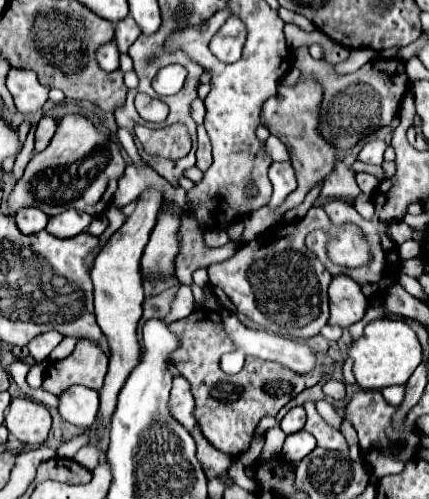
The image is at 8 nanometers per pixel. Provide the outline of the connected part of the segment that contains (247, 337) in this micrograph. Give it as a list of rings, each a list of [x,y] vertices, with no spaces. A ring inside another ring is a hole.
[[[222,312],[222,320],[224,320],[224,326],[226,326],[226,332],[228,336],[236,342],[237,349],[233,353],[225,354],[220,361],[221,369],[227,374],[236,374],[244,366],[244,362],[247,356],[256,356],[256,358],[262,358],[262,360],[274,360],[294,372],[312,372],[316,368],[316,352],[304,344],[304,342],[298,342],[298,340],[290,340],[290,338],[282,338],[278,334],[268,334],[264,330],[254,330],[254,328],[246,328],[244,324],[240,324],[240,320],[236,318],[236,314],[232,312]]]

